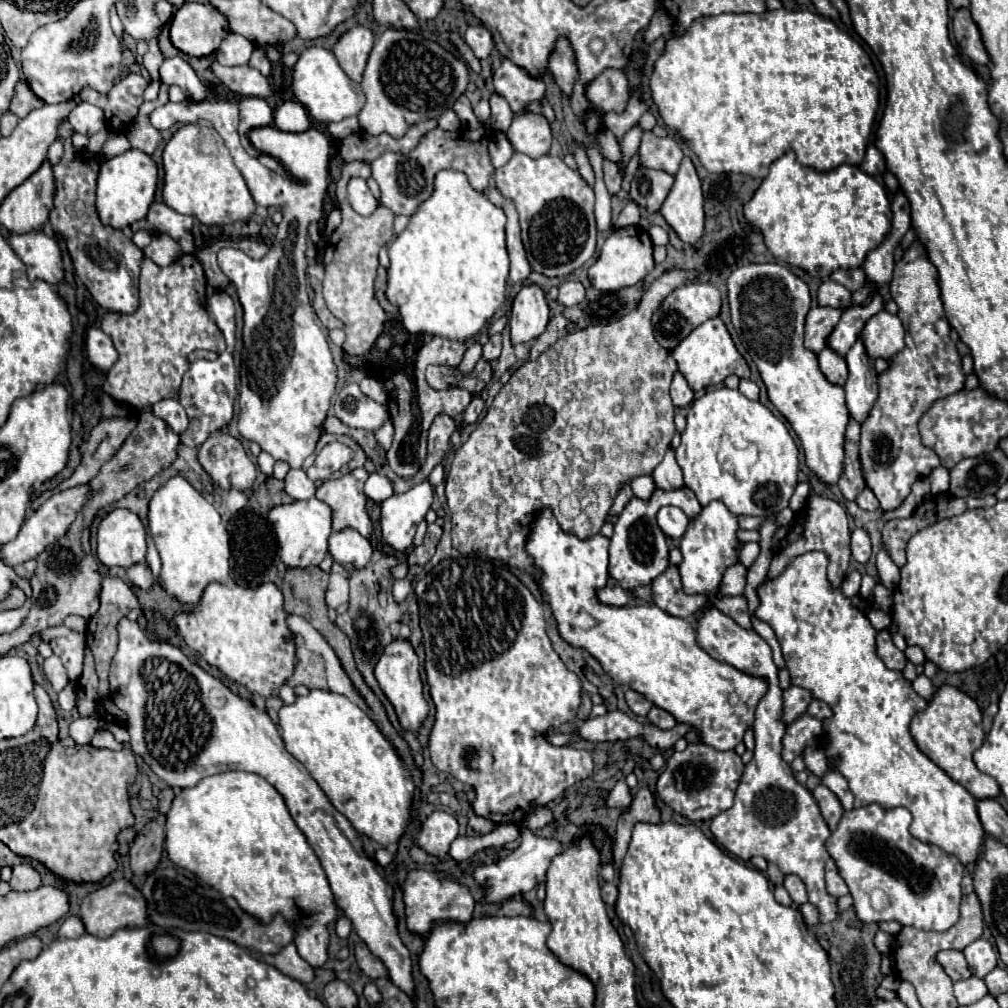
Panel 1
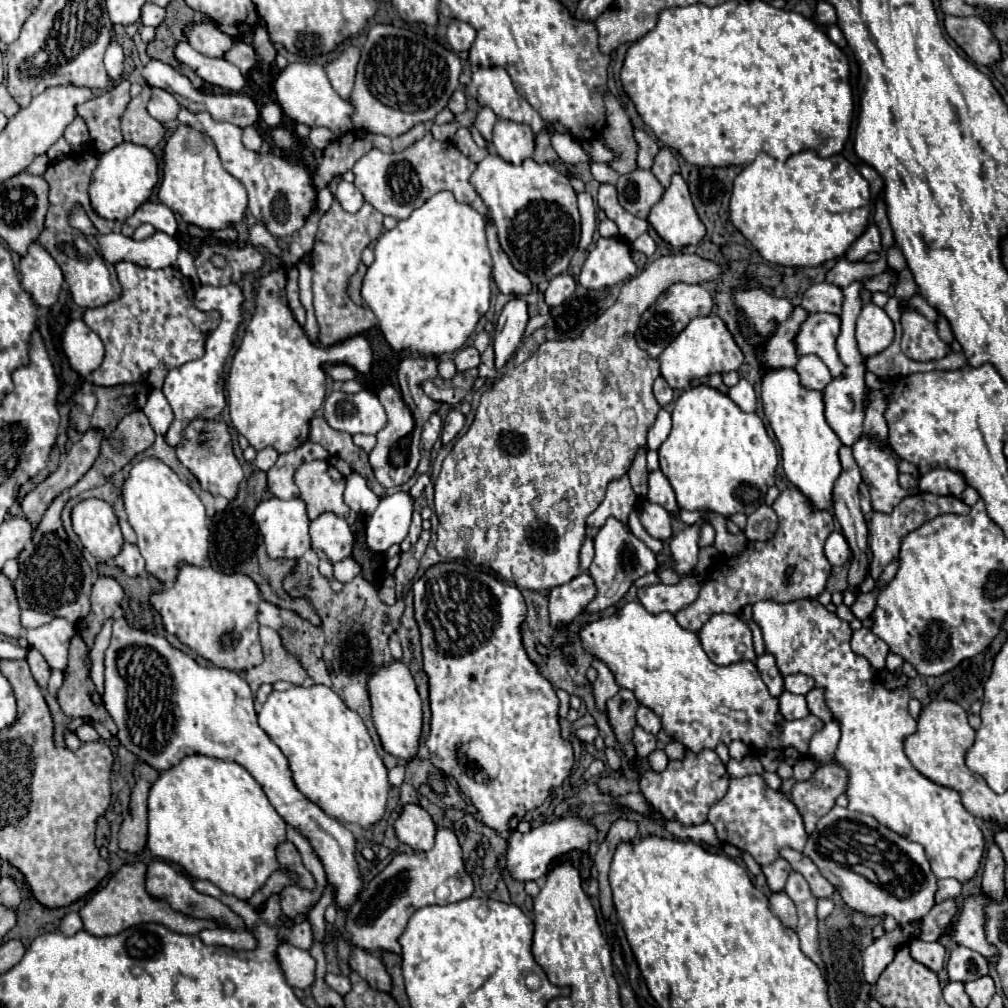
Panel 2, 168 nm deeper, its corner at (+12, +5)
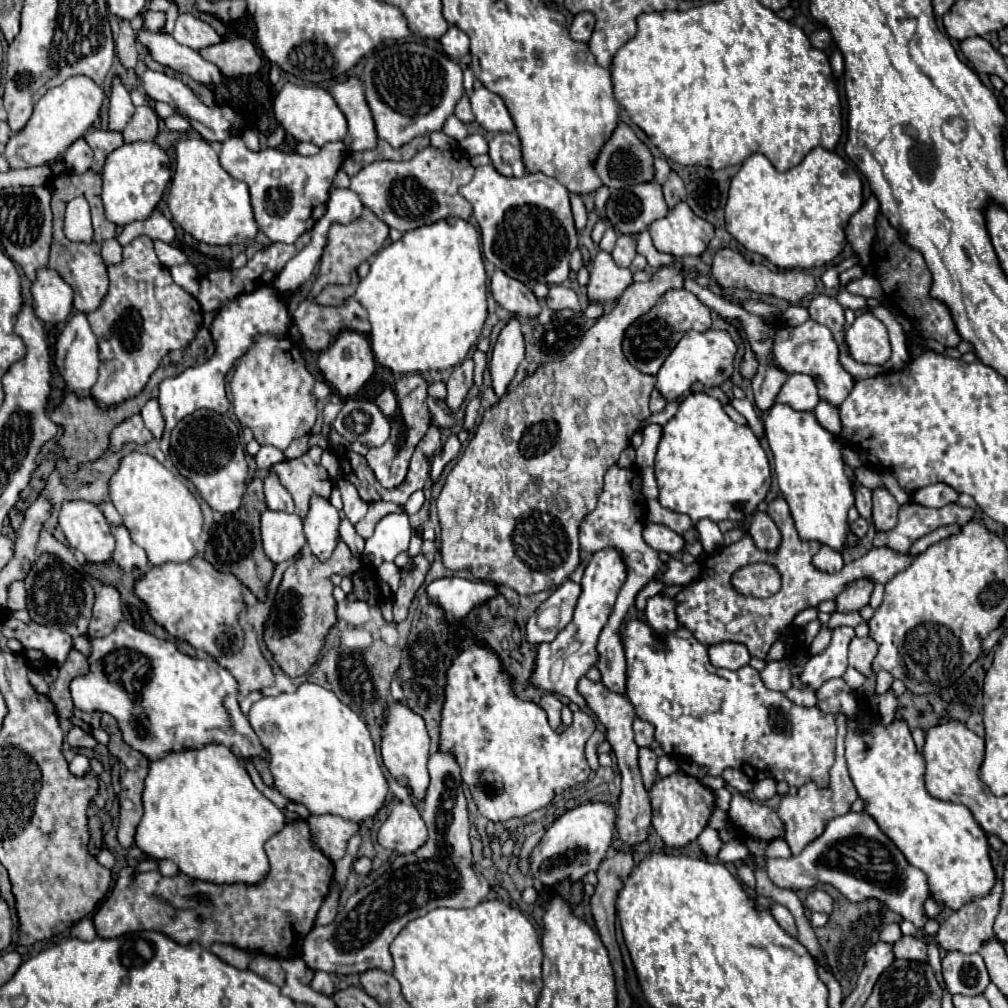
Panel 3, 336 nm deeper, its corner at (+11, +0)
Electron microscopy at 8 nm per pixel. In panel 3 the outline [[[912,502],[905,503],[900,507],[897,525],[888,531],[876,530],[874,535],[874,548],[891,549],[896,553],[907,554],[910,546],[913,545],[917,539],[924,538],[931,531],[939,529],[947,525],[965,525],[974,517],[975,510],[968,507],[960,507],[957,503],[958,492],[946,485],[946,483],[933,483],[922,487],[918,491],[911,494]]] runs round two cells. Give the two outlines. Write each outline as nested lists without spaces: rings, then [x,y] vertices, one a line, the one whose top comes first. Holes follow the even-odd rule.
[[[933,483],[911,494],[912,502],[925,507],[940,508],[950,503],[957,503],[958,492],[946,483]]]
[[[908,502],[900,507],[897,525],[893,529],[876,530],[873,546],[907,554],[917,539],[924,538],[931,531],[947,525],[965,525],[973,519],[974,513],[974,509],[960,507],[958,503],[932,508]]]

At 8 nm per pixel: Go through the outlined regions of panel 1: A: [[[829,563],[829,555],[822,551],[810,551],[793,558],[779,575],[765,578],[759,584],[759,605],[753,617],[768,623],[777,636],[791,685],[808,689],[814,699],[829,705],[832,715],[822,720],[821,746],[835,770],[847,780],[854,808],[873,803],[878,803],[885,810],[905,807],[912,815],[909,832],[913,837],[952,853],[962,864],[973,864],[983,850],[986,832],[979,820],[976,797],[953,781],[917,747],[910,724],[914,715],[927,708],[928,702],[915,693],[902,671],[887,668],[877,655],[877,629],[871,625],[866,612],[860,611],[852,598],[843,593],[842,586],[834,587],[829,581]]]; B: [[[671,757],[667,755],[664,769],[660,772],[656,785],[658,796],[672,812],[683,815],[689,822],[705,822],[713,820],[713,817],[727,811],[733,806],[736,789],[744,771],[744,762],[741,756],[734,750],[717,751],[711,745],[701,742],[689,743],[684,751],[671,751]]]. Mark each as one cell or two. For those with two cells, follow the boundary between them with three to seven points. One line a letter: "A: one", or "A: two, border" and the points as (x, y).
A: one
B: one

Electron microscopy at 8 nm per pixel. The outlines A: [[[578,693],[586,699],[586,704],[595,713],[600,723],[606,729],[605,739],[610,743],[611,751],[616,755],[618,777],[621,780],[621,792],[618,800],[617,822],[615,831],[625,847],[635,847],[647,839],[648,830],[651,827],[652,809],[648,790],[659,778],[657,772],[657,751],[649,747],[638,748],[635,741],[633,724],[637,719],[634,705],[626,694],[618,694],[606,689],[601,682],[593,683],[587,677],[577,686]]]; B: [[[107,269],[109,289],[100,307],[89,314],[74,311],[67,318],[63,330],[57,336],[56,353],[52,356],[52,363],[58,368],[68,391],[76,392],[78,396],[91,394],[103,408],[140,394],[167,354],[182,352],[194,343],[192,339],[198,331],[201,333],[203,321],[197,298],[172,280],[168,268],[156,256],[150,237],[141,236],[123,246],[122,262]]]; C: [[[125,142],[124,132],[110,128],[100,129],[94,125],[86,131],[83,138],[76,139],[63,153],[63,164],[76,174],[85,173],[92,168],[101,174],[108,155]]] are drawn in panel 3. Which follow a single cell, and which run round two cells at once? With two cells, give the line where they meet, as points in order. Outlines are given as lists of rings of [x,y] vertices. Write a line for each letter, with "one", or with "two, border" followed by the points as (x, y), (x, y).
A: two, border (639, 748), (638, 765), (642, 782), (647, 790)
B: two, border (87, 314), (87, 322), (96, 337), (100, 361), (98, 375), (91, 387), (91, 393)
C: two, border (83, 137), (92, 152), (91, 167)

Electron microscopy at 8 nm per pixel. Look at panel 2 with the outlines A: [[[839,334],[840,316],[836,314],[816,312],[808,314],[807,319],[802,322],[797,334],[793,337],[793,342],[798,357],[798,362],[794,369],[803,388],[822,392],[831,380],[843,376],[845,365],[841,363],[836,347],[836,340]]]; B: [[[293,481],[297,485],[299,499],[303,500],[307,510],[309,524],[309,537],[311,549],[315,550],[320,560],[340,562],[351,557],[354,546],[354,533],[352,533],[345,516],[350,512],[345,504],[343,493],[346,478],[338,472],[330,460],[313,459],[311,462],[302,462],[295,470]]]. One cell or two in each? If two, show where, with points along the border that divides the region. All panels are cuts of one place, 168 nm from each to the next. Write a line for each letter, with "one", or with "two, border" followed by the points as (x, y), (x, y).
A: two, border (798, 357), (803, 354), (813, 353), (822, 361), (833, 378)
B: two, border (343, 517), (333, 511), (323, 511), (310, 521)

